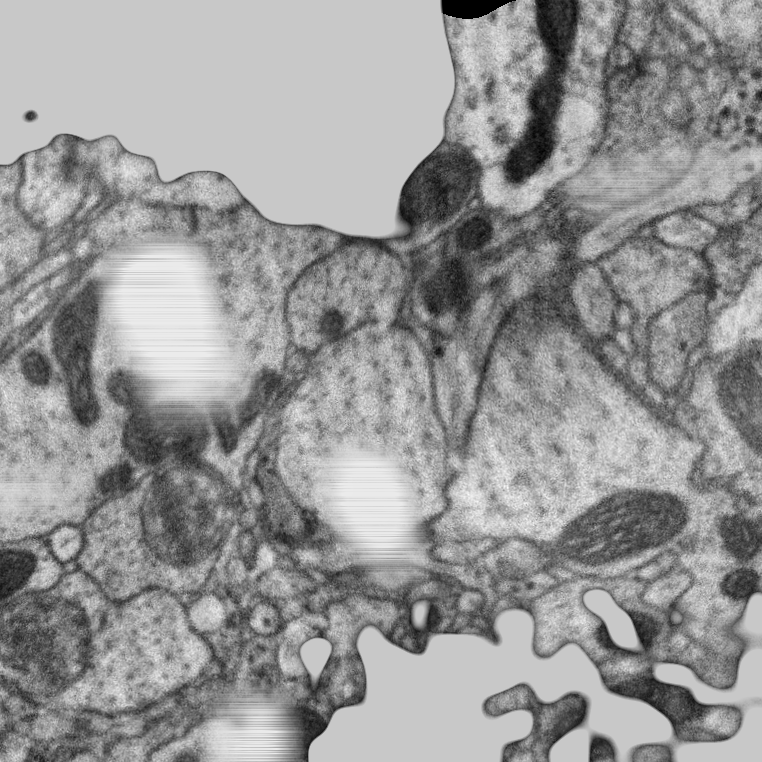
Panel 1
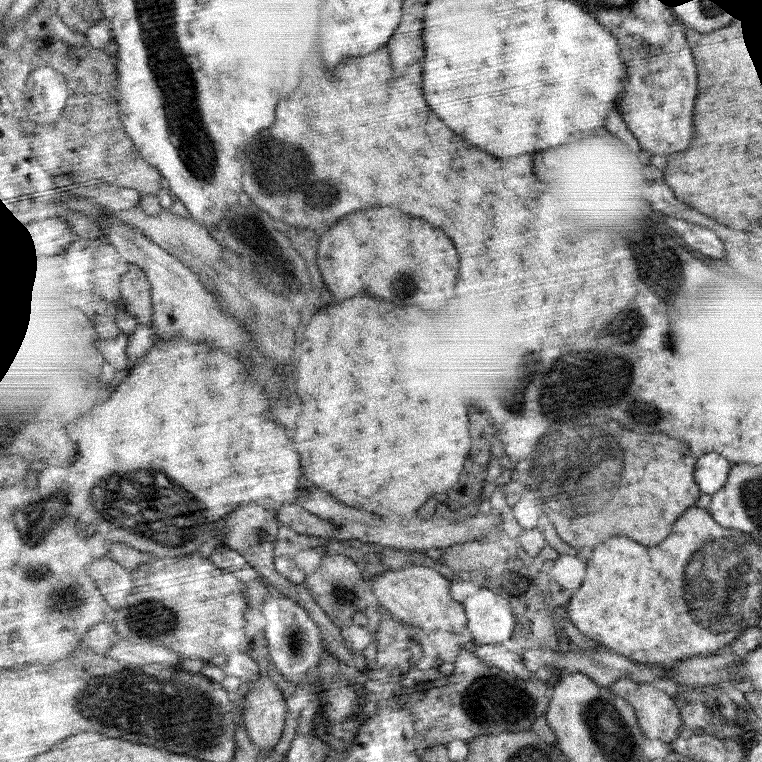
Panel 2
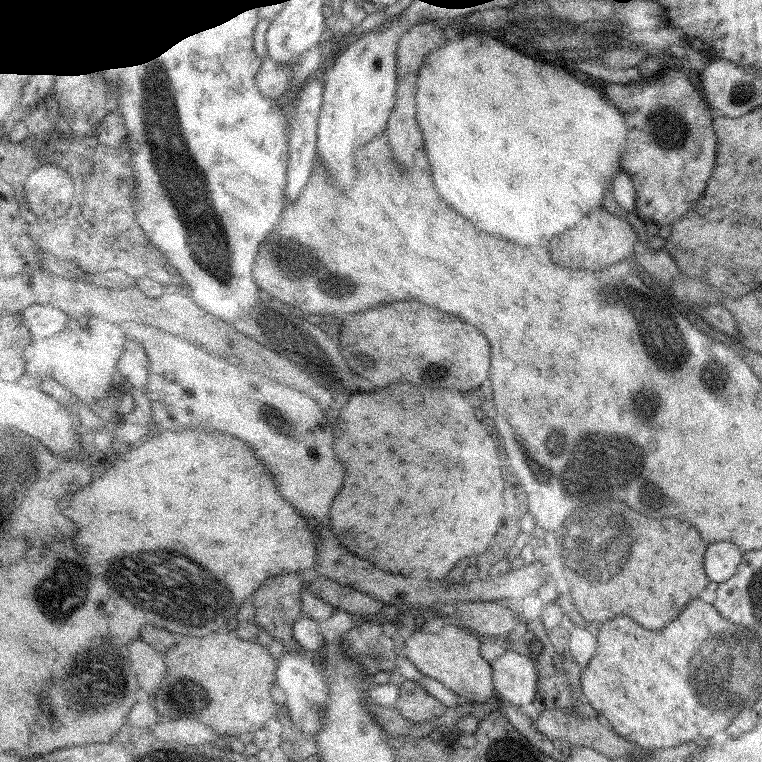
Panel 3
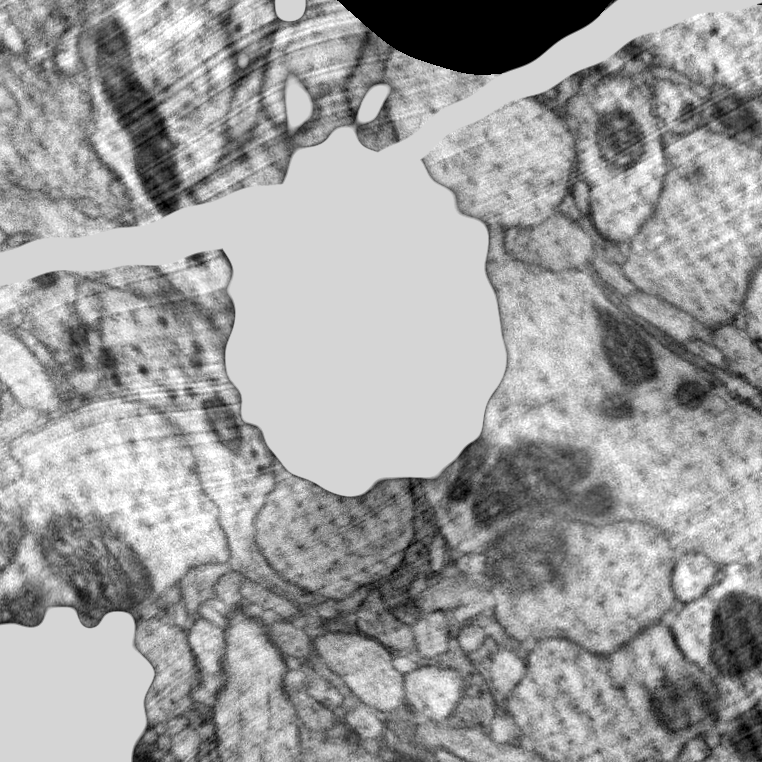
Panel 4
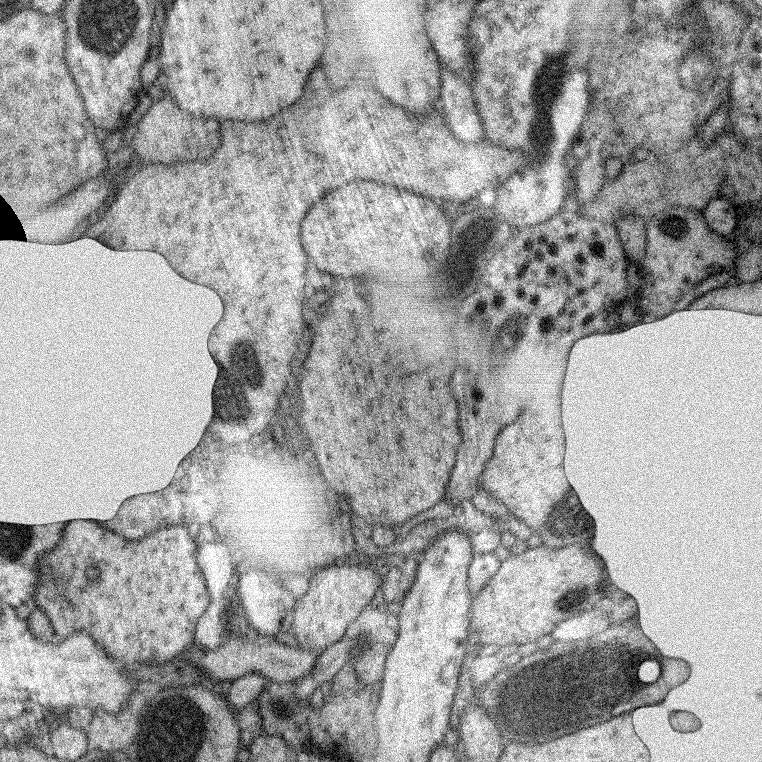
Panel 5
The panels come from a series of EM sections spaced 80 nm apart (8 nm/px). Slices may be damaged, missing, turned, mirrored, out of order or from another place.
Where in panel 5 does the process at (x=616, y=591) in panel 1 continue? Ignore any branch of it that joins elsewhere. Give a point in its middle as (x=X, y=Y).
(x=535, y=590)

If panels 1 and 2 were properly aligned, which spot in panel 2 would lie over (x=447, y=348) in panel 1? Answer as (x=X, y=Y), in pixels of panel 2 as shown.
(x=279, y=330)

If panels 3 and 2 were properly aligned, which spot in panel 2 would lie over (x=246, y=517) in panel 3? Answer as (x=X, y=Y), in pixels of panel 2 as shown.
(x=224, y=440)

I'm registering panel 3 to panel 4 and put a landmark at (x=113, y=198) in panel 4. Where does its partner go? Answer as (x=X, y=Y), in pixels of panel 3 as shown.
(x=171, y=272)

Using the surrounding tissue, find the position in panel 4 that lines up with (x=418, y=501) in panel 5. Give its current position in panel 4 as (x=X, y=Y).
(x=289, y=575)

